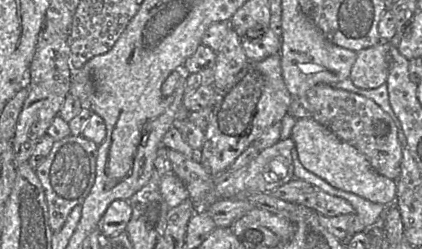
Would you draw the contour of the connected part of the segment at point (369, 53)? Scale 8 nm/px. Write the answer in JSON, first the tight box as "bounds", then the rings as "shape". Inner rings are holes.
{"bounds":[349,40,391,89],"shape":[[[381,40],[358,52],[349,79],[361,89],[375,89],[386,83],[390,65],[391,43]]]}

